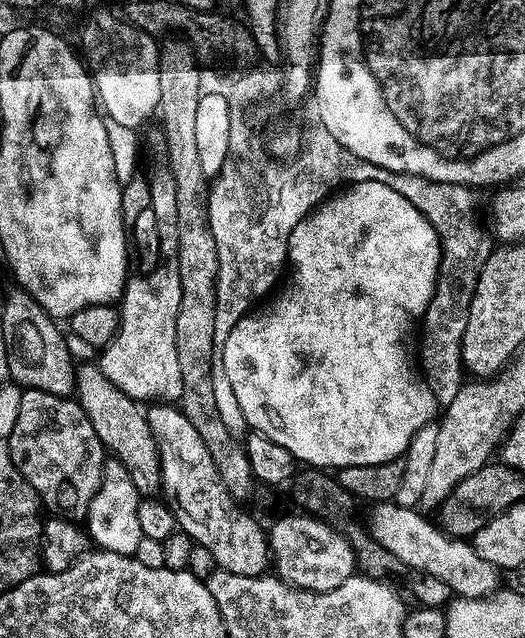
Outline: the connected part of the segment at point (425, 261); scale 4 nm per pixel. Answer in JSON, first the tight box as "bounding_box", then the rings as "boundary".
{"bounding_box":[221,181,440,469],"boundary":[[[362,181],[354,183],[352,186],[345,186],[343,189],[336,191],[328,196],[318,207],[316,207],[316,219],[312,219],[312,227],[304,227],[304,263],[300,263],[300,270],[291,268],[290,275],[296,279],[296,287],[292,287],[292,291],[288,291],[288,295],[284,295],[284,311],[268,311],[268,315],[264,315],[264,319],[268,319],[268,323],[260,323],[260,331],[264,331],[264,339],[226,339],[221,346],[223,353],[223,365],[225,367],[226,376],[230,380],[234,396],[238,401],[238,409],[242,409],[245,424],[253,432],[270,437],[270,441],[278,441],[278,445],[282,445],[282,449],[290,449],[290,453],[301,464],[307,465],[312,469],[339,469],[341,467],[349,467],[350,465],[378,465],[385,463],[391,459],[399,459],[404,455],[407,447],[410,445],[411,437],[416,430],[422,428],[427,423],[433,422],[438,415],[438,404],[427,382],[421,375],[421,368],[418,366],[417,356],[414,354],[414,345],[412,349],[412,334],[417,334],[418,324],[423,320],[428,303],[432,299],[432,294],[436,292],[436,277],[440,273],[440,239],[436,235],[436,231],[430,225],[430,221],[424,214],[414,205],[410,205],[410,201],[406,201],[406,197],[402,197],[402,193],[394,193],[394,189],[390,189],[387,185],[382,185],[377,181]]]}

